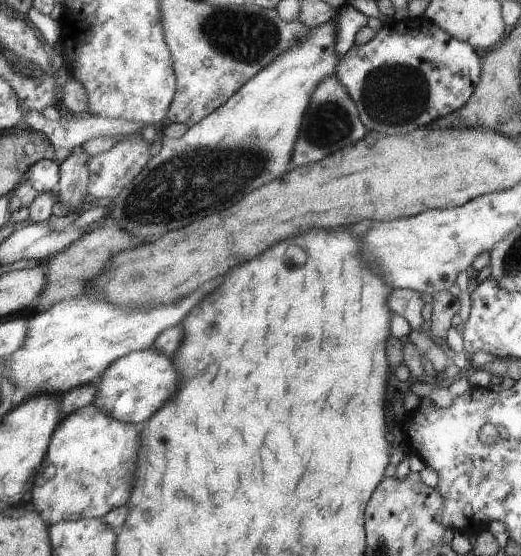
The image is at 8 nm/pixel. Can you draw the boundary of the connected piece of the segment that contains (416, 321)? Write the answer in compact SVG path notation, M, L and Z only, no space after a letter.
M395 288L389 294L387 304L393 313L405 317L411 328L420 328L424 320L421 316L421 308L425 304L418 291L409 288Z

